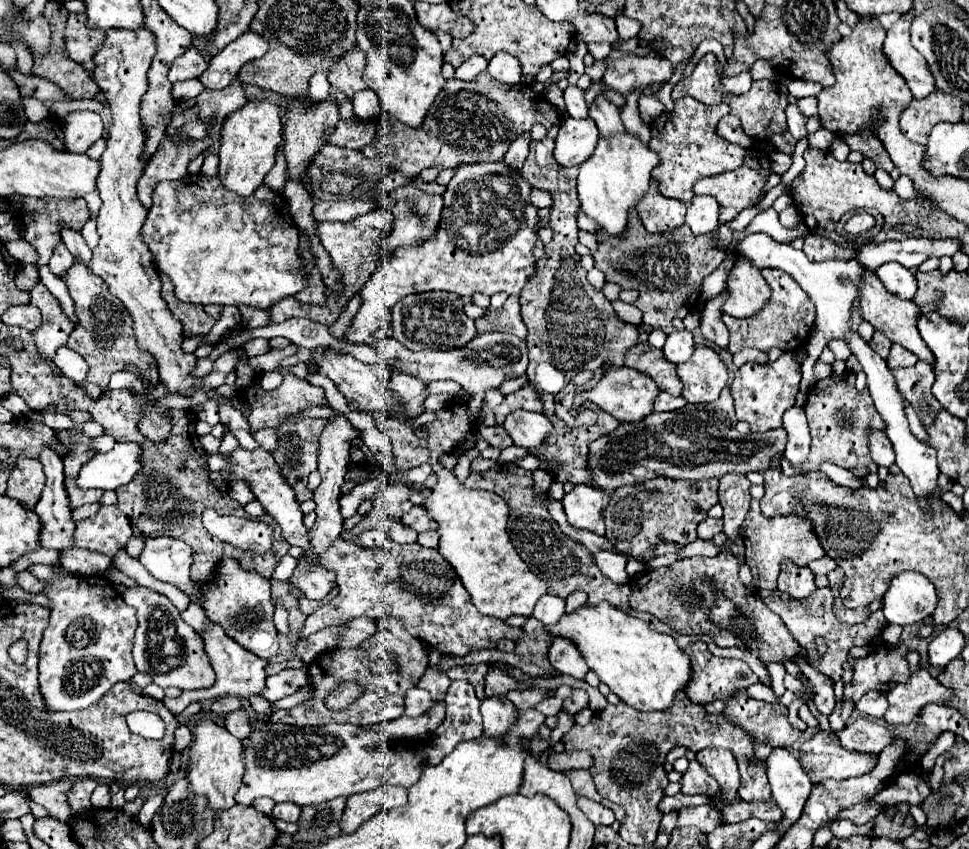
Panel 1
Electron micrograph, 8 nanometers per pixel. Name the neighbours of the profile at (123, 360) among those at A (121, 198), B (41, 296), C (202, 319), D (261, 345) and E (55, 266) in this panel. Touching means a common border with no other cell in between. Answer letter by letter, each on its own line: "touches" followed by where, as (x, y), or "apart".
A: touches (130, 315)
B: touches (69, 335)
C: apart
D: apart
E: touches (68, 268)

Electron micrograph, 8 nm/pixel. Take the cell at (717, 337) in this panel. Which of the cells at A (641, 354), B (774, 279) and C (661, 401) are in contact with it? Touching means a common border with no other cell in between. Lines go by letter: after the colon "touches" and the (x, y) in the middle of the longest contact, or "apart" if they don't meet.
A: apart
B: touches (728, 330)
C: apart

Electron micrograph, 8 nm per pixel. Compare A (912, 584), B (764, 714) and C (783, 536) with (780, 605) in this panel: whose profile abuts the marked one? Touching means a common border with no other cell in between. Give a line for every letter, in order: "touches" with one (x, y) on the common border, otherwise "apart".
A: touches (884, 614)
B: apart
C: touches (766, 589)

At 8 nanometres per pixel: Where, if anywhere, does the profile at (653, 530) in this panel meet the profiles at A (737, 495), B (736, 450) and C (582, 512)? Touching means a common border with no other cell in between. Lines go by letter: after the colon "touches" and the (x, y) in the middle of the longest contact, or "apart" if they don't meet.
A: touches (717, 491)
B: touches (665, 476)
C: touches (604, 514)

